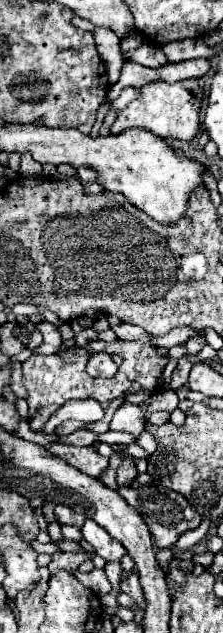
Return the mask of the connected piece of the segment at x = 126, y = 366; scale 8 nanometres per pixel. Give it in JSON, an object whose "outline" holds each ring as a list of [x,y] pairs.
{"outline":[[[120,340],[120,344],[126,346],[136,346],[136,354],[130,352],[126,354],[126,350],[118,350],[118,354],[124,358],[124,362],[118,366],[118,372],[114,374],[114,378],[92,378],[86,374],[86,360],[88,360],[88,350],[86,348],[74,348],[74,350],[66,350],[60,354],[50,354],[50,356],[30,356],[24,364],[22,364],[22,386],[26,388],[28,396],[28,416],[30,416],[30,428],[34,432],[38,432],[48,420],[50,416],[64,406],[64,402],[68,400],[76,400],[76,398],[96,398],[102,408],[104,408],[104,417],[95,423],[66,422],[62,426],[56,428],[58,434],[70,434],[72,430],[78,428],[88,428],[95,433],[101,434],[109,430],[109,424],[112,420],[116,408],[124,402],[124,396],[130,392],[138,392],[138,390],[152,390],[166,366],[166,358],[160,356],[156,352],[154,346],[146,344],[146,342],[124,342]]]}

